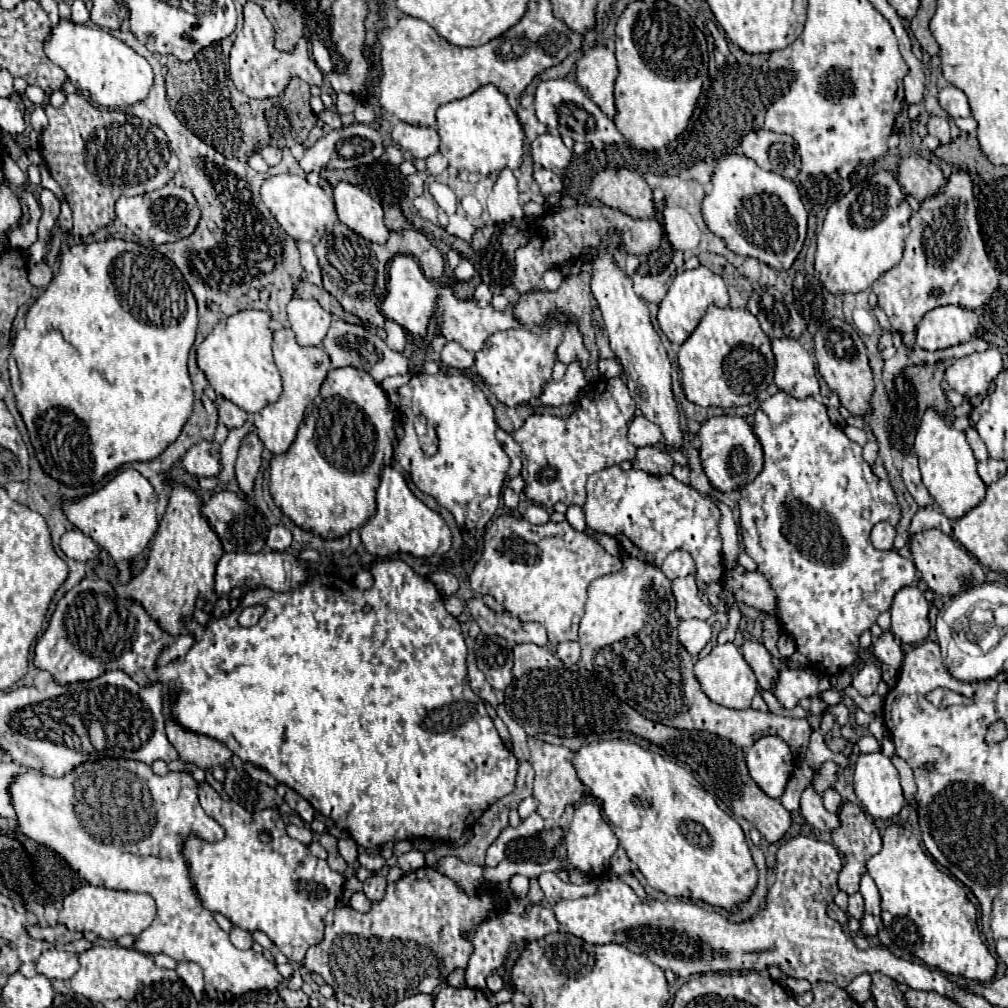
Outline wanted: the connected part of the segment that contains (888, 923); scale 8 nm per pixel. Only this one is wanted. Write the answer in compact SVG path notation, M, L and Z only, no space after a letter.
M891 824L883 834L883 850L867 862L867 874L875 880L879 894L881 894L881 922L883 928L889 932L891 940L905 950L909 956L919 958L927 966L939 968L941 972L963 976L975 982L989 982L995 976L997 962L993 954L983 944L979 930L977 930L977 910L973 916L973 904L967 898L965 890L945 872L941 872L935 862L925 854L921 842L903 826Z

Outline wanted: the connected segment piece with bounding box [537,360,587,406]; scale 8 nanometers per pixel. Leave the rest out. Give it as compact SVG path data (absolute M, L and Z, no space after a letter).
M573 360L567 366L565 376L559 382L549 382L537 396L537 400L545 406L561 406L567 402L577 402L581 398L583 388L587 386L583 378L583 368L579 360Z

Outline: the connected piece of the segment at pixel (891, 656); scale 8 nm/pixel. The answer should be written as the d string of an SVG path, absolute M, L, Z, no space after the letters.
M883 632L879 638L873 640L873 654L885 664L891 676L899 672L901 662L903 662L903 650L891 632Z

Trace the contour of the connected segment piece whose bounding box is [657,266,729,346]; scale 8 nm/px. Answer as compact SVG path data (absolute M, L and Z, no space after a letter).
M699 266L695 270L685 270L681 274L675 276L675 280L669 286L667 296L663 298L663 302L659 304L659 326L663 330L663 334L677 346L681 346L697 328L699 320L705 316L707 306L719 306L719 308L727 308L729 306L729 294L727 294L727 286L723 284L723 278L719 274L713 274L709 268Z

